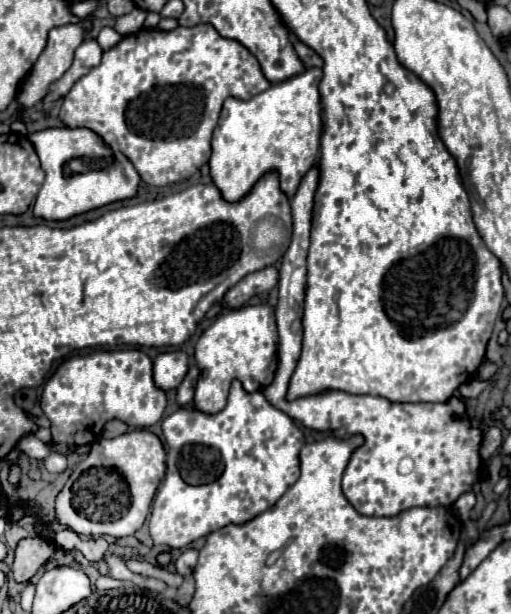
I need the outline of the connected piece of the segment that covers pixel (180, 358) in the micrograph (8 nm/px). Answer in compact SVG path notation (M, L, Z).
M181 350L173 352L163 352L155 358L153 364L153 380L155 386L161 388L163 392L169 392L181 384L189 370L189 358Z

